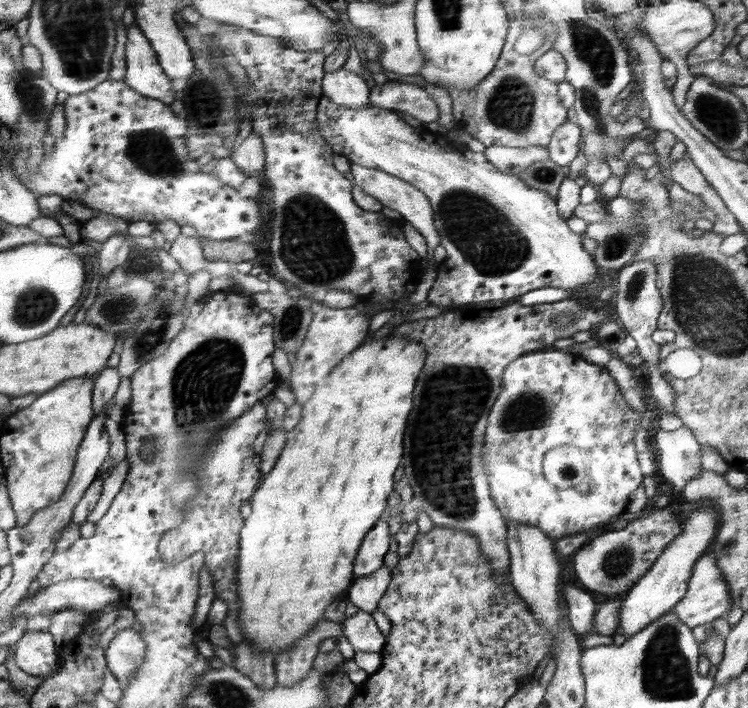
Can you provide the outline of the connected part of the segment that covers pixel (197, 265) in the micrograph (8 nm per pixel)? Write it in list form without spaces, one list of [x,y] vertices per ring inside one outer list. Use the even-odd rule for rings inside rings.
[[[180,233],[173,241],[173,246],[169,252],[184,272],[192,274],[205,268],[206,263],[202,246],[196,234],[188,236]]]

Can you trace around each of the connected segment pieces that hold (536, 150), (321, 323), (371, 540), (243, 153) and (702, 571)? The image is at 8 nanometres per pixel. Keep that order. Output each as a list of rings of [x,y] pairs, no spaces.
[[[492,145],[486,147],[483,153],[496,169],[518,176],[528,165],[538,164],[549,158],[548,149],[544,145],[526,148]]]
[[[317,305],[313,320],[309,325],[302,346],[295,353],[296,362],[292,364],[291,377],[288,379],[289,386],[294,393],[296,402],[306,402],[316,384],[330,374],[330,370],[354,348],[360,346],[360,342],[366,338],[370,326],[370,316],[362,314],[358,308],[330,308],[330,306]]]
[[[384,519],[373,526],[372,532],[366,533],[365,540],[358,549],[358,558],[354,562],[354,572],[358,576],[368,575],[383,565],[391,536],[388,521]]]
[[[250,132],[244,142],[233,149],[229,157],[248,177],[263,174],[265,160],[262,137],[258,133]]]
[[[707,552],[698,560],[685,596],[673,609],[678,613],[682,622],[685,622],[689,627],[696,627],[710,624],[715,618],[724,616],[726,610],[730,609],[730,604],[732,604],[732,599],[730,599],[729,582],[726,581],[725,575],[722,574],[722,570],[718,566],[716,555]]]

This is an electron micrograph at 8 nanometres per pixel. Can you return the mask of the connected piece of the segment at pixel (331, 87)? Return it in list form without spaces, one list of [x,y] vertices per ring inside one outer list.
[[[338,68],[325,76],[324,92],[330,102],[342,104],[354,110],[370,104],[371,81],[360,77],[356,72]]]

